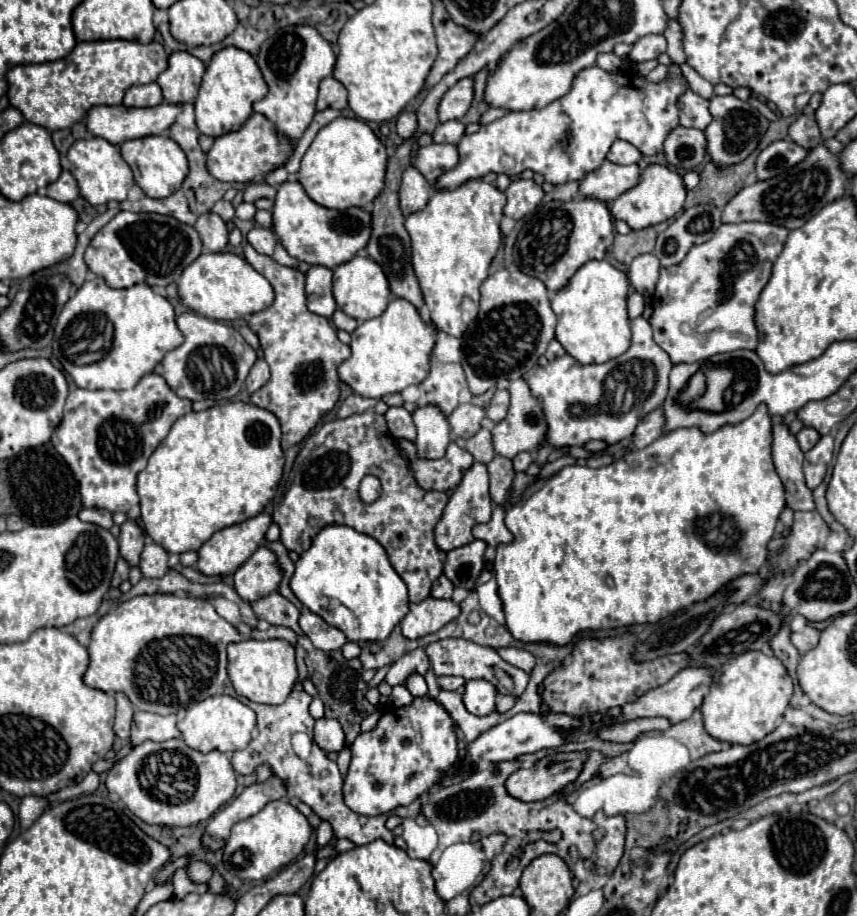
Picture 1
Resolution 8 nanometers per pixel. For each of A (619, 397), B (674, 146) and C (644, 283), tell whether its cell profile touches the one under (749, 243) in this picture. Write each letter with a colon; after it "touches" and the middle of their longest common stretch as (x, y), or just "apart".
A: touches (658, 344)
B: apart
C: touches (657, 281)

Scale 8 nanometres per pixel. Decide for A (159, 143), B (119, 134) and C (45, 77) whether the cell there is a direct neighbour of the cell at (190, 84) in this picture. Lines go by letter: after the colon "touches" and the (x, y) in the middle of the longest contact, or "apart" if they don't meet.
A: apart
B: touches (172, 103)
C: touches (165, 69)

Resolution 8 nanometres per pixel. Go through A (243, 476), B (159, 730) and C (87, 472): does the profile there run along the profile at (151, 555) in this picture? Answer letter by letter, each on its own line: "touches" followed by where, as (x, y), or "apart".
A: touches (159, 545)
B: apart
C: apart

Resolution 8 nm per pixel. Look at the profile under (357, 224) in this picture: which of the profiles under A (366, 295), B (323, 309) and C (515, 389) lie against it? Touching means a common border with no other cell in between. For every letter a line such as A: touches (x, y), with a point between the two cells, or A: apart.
A: touches (347, 261)
B: touches (320, 265)
C: apart

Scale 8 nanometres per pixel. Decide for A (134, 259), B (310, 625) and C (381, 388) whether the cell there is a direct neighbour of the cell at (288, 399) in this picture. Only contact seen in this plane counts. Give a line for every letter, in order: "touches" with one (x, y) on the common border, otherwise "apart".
A: apart
B: apart
C: touches (341, 363)

